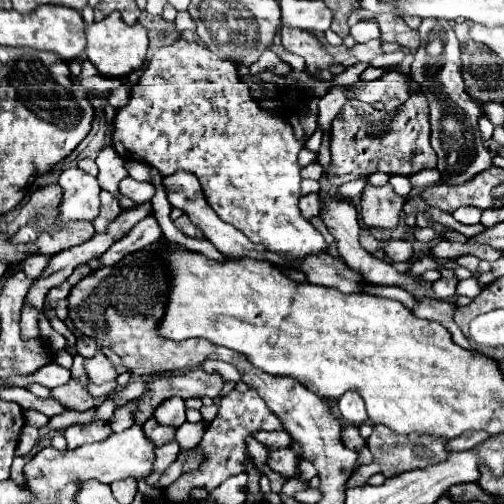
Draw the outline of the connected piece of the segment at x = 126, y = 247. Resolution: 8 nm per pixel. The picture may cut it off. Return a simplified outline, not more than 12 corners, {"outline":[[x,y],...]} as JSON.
{"outline":[[153,216],[137,222],[127,236],[101,256],[103,266],[163,238]]}

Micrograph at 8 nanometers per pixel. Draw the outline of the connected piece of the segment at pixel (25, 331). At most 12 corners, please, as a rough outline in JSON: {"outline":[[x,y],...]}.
{"outline":[[21,310],[21,336],[39,336],[39,310]]}

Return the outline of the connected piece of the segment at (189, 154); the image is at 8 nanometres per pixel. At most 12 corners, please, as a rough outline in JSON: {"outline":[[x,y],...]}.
{"outline":[[159,48],[113,148],[285,260],[327,250],[303,144],[237,64]]}

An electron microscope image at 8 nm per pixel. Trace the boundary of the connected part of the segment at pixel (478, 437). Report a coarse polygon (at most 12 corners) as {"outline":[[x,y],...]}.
{"outline":[[467,432],[447,442],[447,450],[461,452],[491,438],[487,432]]}

